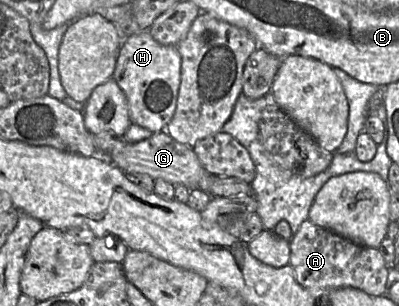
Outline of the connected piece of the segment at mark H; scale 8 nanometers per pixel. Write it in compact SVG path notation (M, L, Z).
M143 31L124 39L112 77L124 92L132 123L153 132L164 132L177 106L181 83L181 56L177 46L162 45Z

